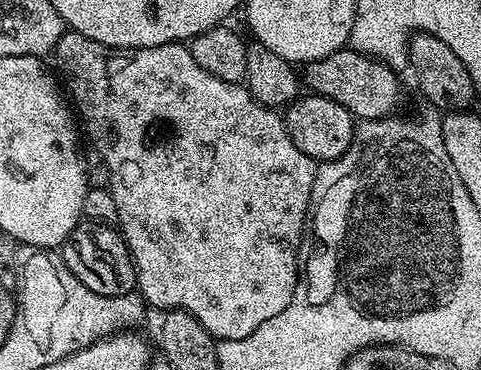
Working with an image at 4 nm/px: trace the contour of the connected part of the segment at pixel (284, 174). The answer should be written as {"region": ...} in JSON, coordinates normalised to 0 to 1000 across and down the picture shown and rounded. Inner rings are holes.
{"region":[[[139,84],[123,105],[114,135],[116,154],[127,173],[125,205],[143,216],[141,249],[148,254],[158,314],[173,341],[175,368],[179,359],[193,378],[193,392],[210,422],[204,427],[227,454],[225,514],[239,538],[241,605],[268,670],[285,735],[281,781],[297,814],[335,835],[333,841],[378,835],[405,851],[405,862],[414,862],[414,873],[422,873],[426,892],[451,922],[505,916],[522,905],[530,884],[547,884],[555,862],[572,862],[572,851],[580,851],[580,841],[588,841],[597,819],[605,819],[622,768],[617,681],[626,673],[626,627],[632,619],[636,627],[638,589],[647,576],[651,497],[661,449],[661,438],[630,419],[630,408],[613,397],[590,324],[578,308],[574,316],[568,308],[574,303],[561,286],[538,281],[507,227],[466,219],[422,192],[414,170],[405,170],[393,124],[385,116],[358,111],[331,127],[247,132],[231,141],[214,116],[181,105],[181,95]]]}

